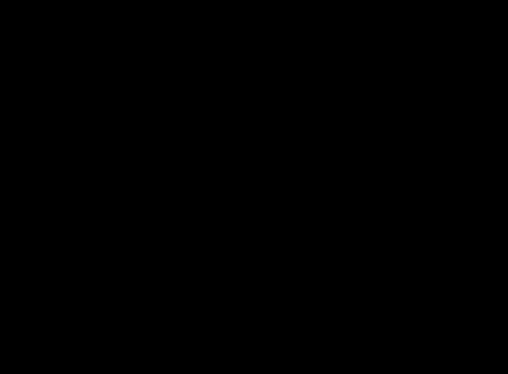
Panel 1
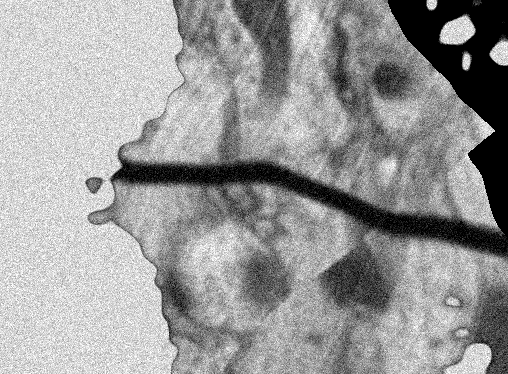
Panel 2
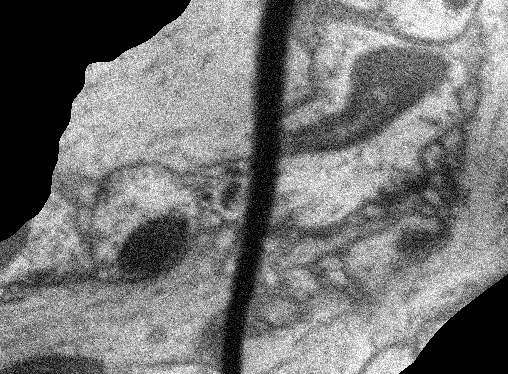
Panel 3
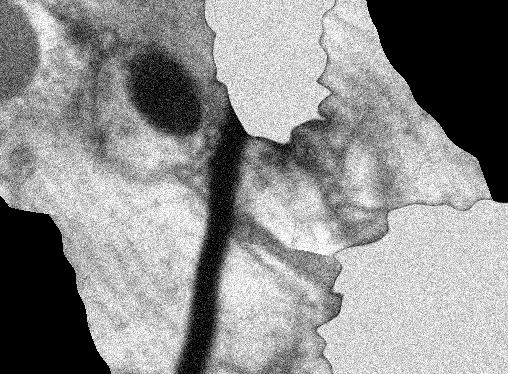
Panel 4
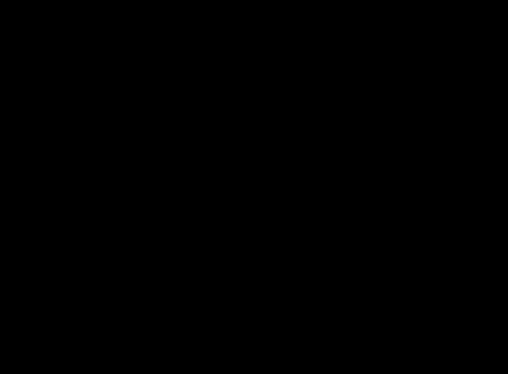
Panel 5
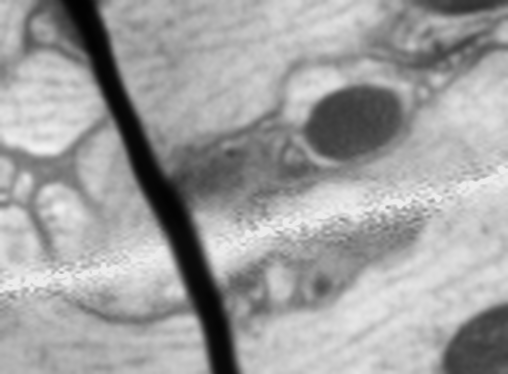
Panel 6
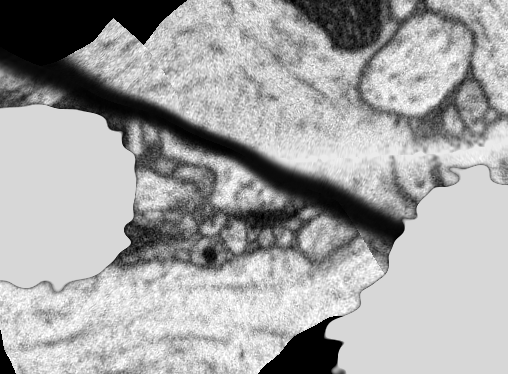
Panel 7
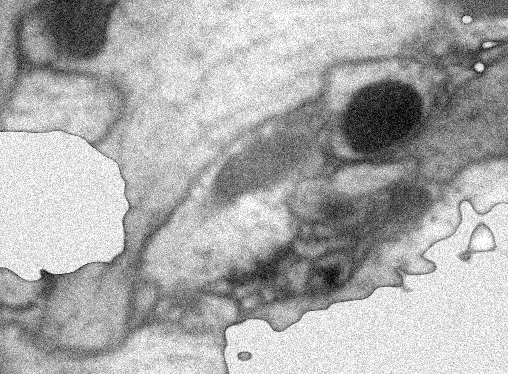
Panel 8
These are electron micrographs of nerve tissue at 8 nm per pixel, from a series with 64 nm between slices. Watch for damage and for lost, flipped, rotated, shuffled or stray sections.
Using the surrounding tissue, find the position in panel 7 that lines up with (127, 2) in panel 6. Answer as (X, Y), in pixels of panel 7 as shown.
(264, 2)

